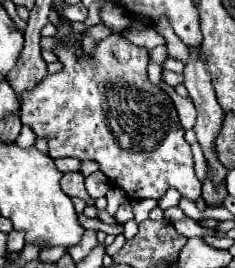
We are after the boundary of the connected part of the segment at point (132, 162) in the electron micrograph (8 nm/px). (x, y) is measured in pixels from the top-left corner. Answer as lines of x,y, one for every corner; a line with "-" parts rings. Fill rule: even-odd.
80,34
76,36
76,40
64,48
58,48
54,50
54,54
60,58
60,62
64,64
64,70
58,72
58,74
50,74
46,76
44,80
40,80
32,90
28,90
26,94
22,94
22,110
20,110
20,120
22,124
28,124
34,134
38,138
46,138
48,140
48,148
50,148
50,158
64,158
64,156
72,156
72,158
78,158
78,160
96,160
100,164
100,170
110,178
112,184
116,184
118,188
122,188
128,198
162,198
164,192
168,188
176,188
182,198
188,198
192,202
196,202
200,198
200,190
202,190
202,182
198,180
196,172
194,172
194,160
192,160
192,152
190,152
190,144
184,140
184,130
182,126
178,126
178,114
174,110
174,104
172,100
168,98
166,92
162,92
158,86
154,86
150,80
148,80
148,74
146,74
146,66
148,66
148,50
146,48
140,48
140,46
134,46
132,42
128,42
122,34
110,34
106,40
102,40
96,48
96,52
92,56
88,54
82,54
78,52
78,40
80,40

